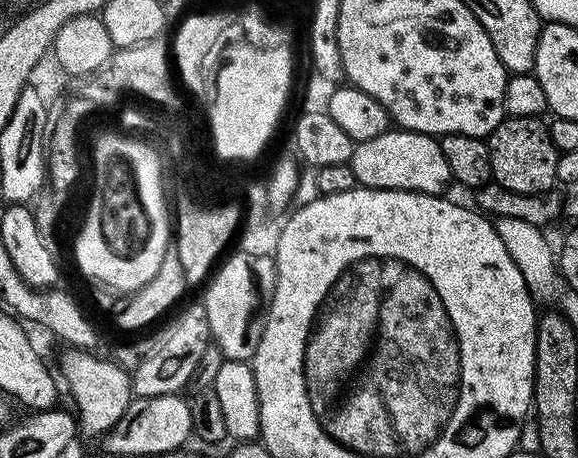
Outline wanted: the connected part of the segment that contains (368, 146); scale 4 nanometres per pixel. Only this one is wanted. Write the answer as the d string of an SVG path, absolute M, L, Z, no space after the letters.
M390 130L379 134L379 138L360 141L353 149L351 167L360 187L386 188L392 192L422 192L428 196L439 196L448 193L449 184L453 180L451 166L447 166L447 158L443 158L440 139L404 130Z

